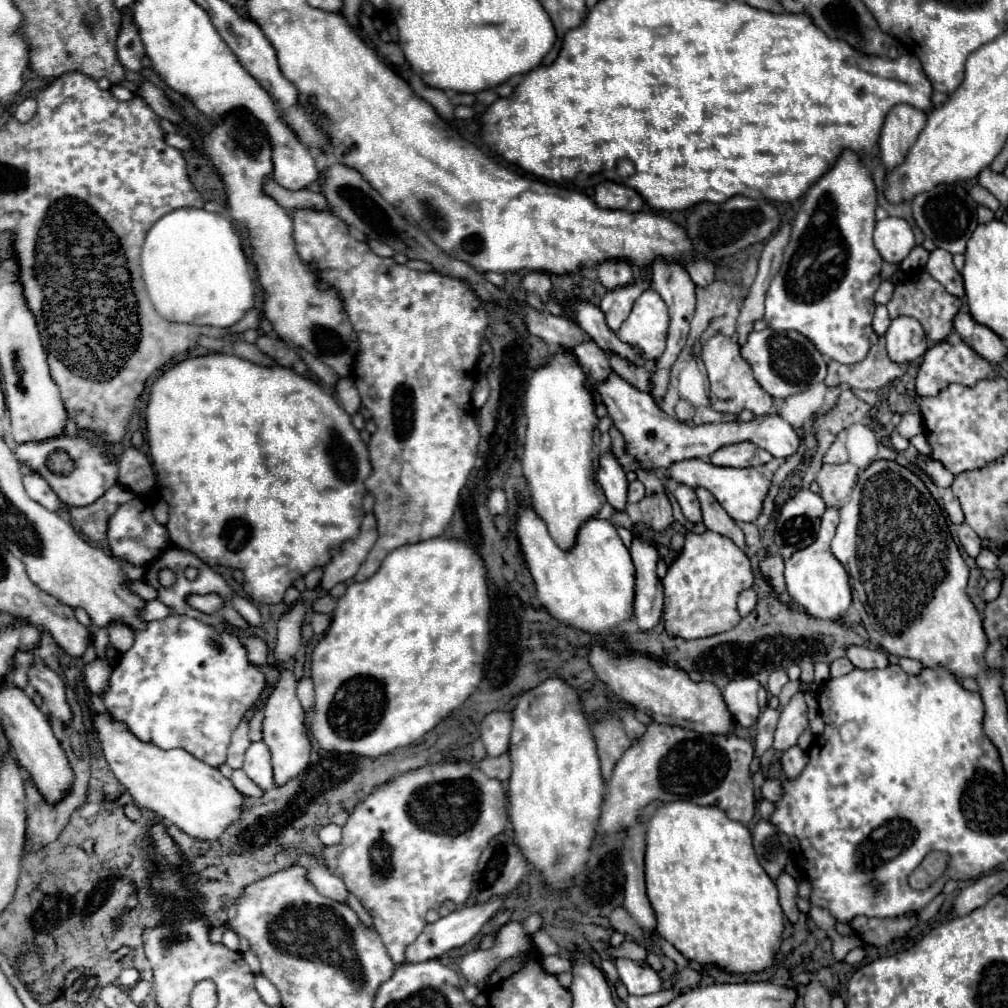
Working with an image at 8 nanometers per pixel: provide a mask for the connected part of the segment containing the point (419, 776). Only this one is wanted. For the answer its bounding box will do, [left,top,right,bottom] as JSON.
[323,762,507,962]

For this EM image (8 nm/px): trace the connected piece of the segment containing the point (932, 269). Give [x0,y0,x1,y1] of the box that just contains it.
[925,250,965,298]

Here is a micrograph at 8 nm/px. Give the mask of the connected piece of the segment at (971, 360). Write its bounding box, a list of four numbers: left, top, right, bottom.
[915,342,999,398]

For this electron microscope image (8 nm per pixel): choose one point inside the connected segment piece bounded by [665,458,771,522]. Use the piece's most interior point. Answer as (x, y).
(741, 491)

